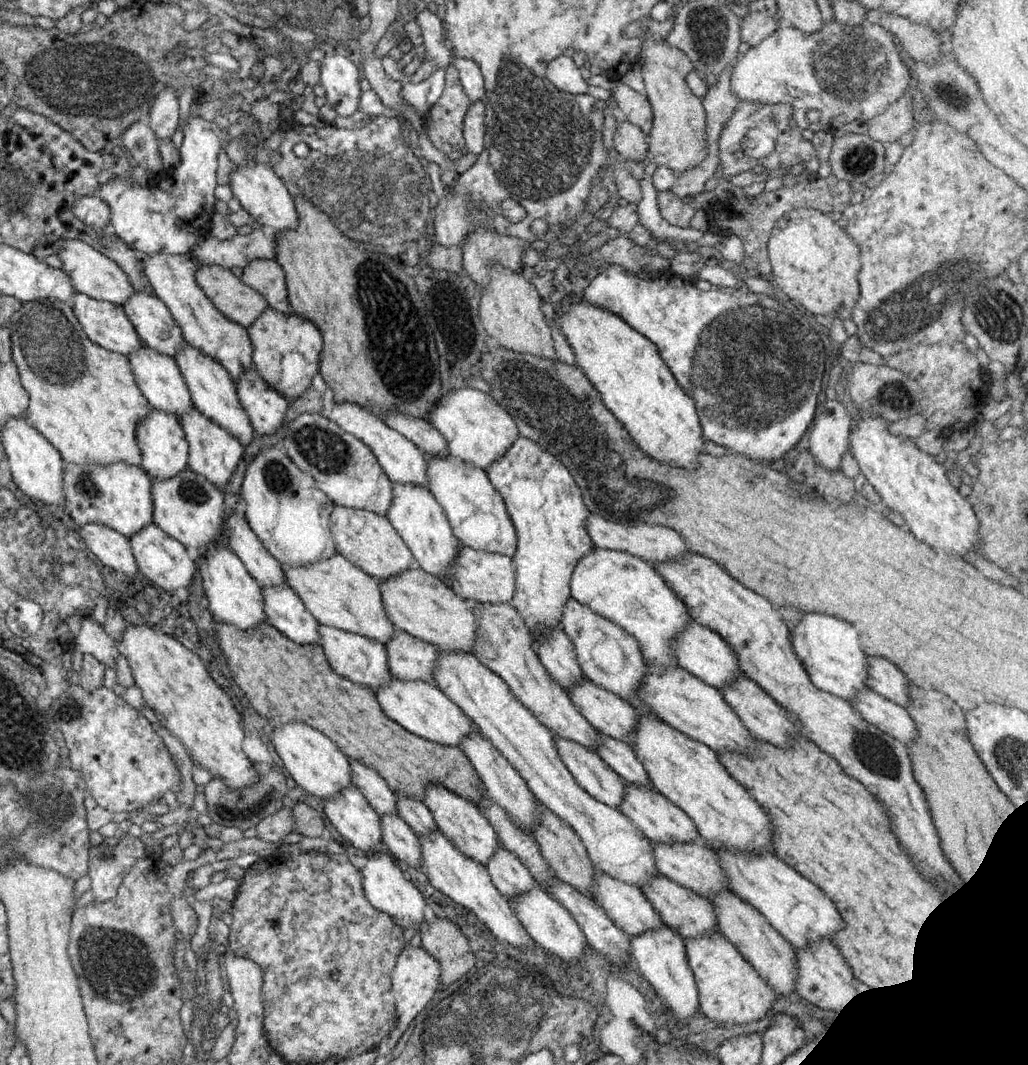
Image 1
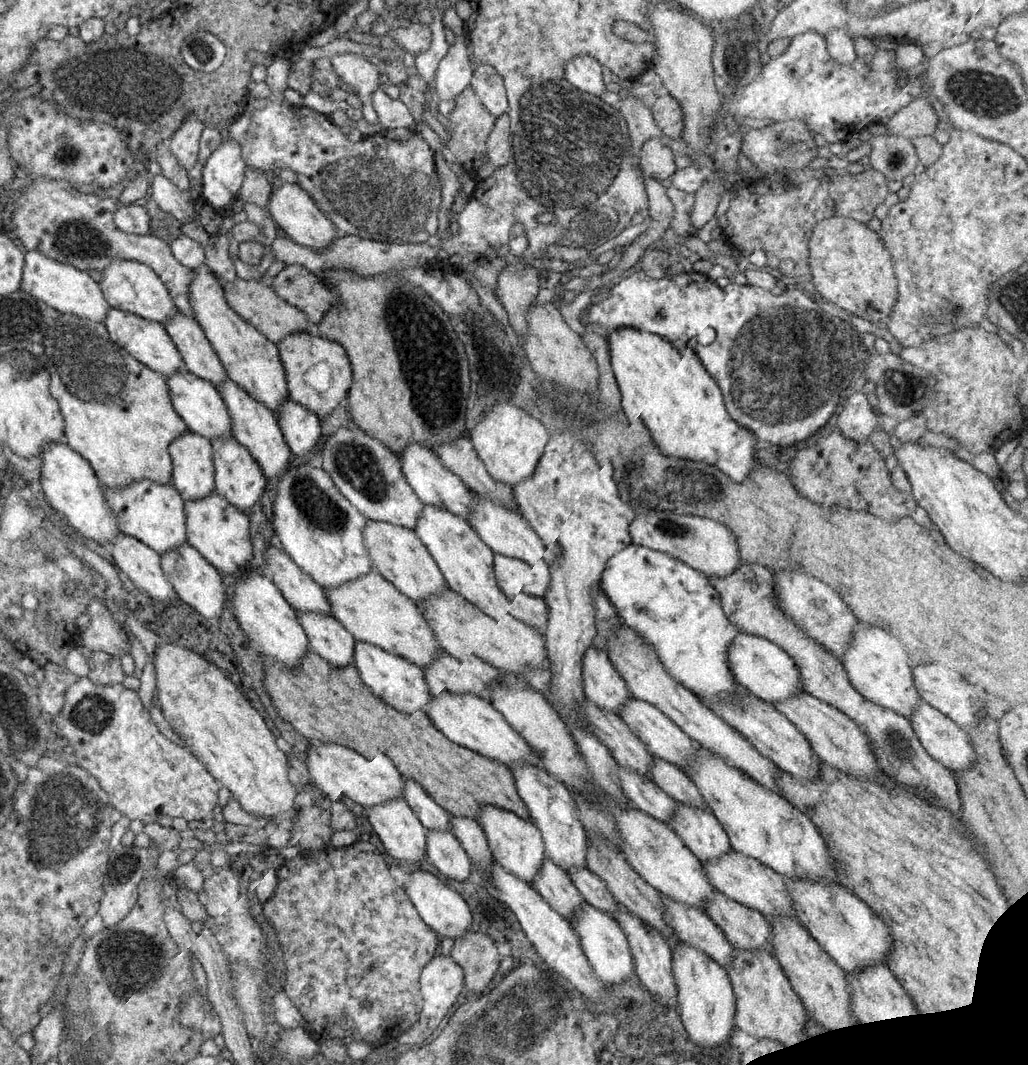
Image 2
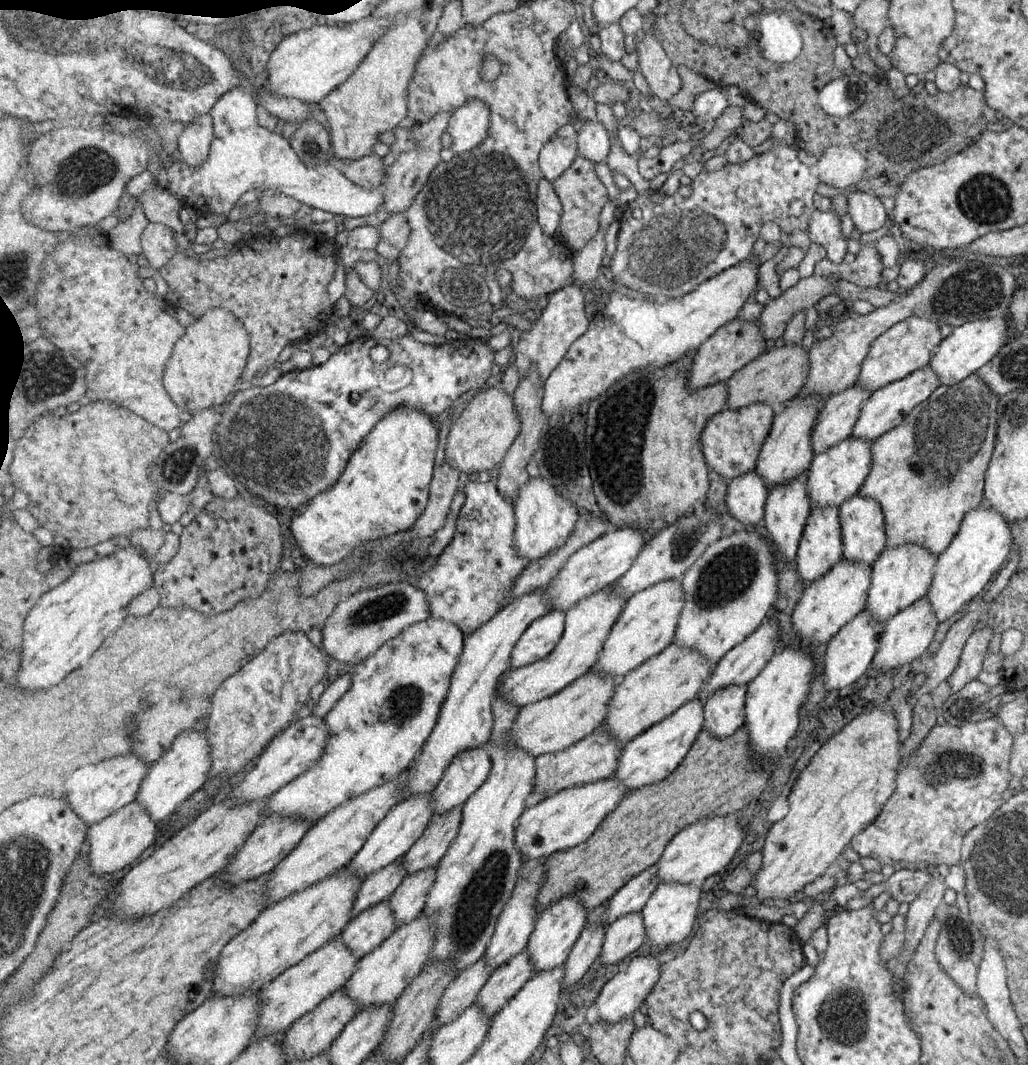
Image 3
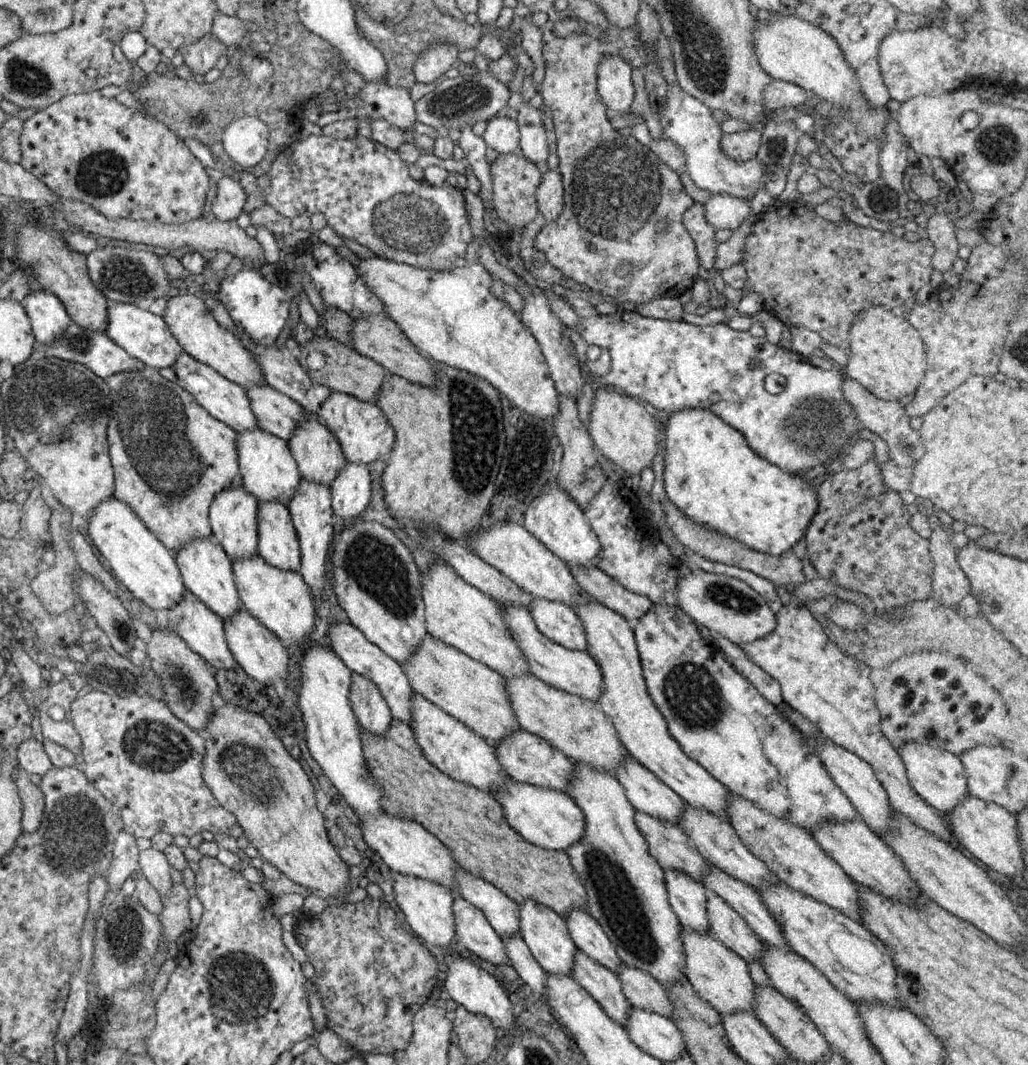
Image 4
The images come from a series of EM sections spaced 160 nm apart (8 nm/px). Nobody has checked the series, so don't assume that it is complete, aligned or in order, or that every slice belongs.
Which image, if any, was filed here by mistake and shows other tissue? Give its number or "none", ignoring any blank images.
none

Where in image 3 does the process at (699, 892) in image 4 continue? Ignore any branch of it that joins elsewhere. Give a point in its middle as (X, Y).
(407, 901)

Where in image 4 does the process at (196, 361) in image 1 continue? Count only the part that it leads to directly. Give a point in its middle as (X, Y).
(312, 508)

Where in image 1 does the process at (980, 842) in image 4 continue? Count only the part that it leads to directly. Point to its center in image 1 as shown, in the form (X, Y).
(883, 713)

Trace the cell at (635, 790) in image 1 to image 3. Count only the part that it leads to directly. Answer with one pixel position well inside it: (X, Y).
(364, 932)

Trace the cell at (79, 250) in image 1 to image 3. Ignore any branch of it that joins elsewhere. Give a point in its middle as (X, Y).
(908, 346)

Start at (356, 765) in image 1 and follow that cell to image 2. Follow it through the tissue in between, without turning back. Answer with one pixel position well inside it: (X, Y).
(433, 817)

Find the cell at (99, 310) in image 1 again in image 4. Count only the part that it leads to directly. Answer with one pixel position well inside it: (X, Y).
(225, 400)

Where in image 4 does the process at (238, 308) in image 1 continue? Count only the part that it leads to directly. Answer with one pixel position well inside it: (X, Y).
(346, 372)

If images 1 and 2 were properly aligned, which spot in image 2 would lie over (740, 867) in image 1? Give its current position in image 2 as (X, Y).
(772, 863)

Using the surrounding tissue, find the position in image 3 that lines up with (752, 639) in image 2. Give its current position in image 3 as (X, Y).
(320, 714)

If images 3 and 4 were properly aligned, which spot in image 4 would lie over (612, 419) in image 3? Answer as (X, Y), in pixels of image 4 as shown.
(480, 396)

